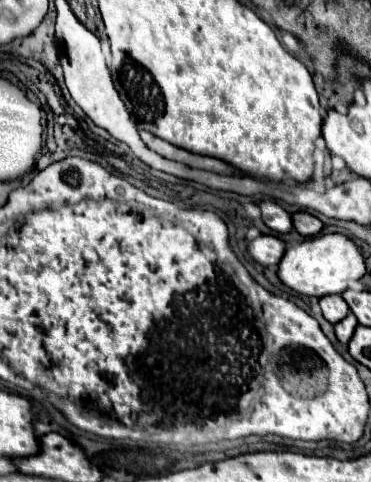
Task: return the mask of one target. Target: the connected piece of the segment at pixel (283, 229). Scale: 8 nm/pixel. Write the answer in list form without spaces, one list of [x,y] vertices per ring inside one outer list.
[[[264,200],[258,206],[262,210],[262,220],[270,230],[280,232],[280,234],[286,234],[292,230],[292,218],[280,204],[276,204],[272,200]]]

